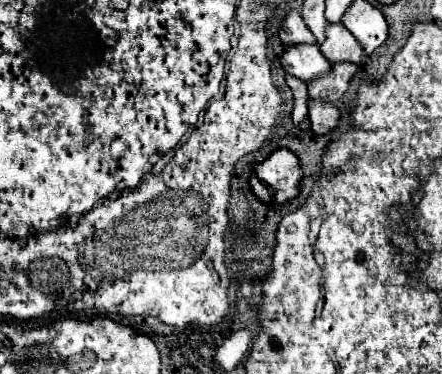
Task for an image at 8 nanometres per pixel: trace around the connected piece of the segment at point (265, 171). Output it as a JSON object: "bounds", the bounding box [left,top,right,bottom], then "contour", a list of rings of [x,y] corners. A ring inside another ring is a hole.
{"bounds":[249,149,299,203],"contour":[[[277,149],[263,163],[255,165],[249,181],[261,203],[291,201],[299,195],[299,159],[289,149]]]}

